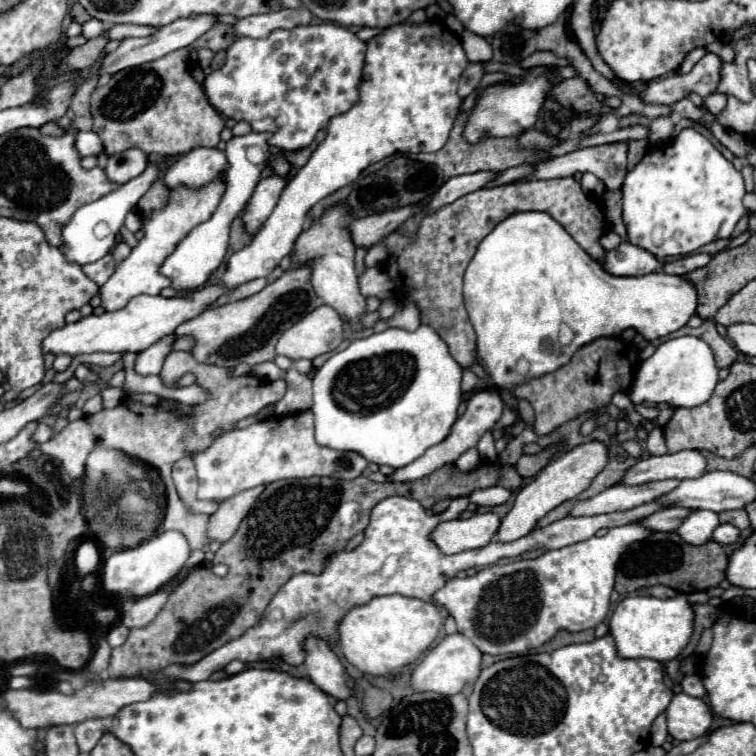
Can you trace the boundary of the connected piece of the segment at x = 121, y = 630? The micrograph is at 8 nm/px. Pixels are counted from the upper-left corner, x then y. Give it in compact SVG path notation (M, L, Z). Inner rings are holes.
M115 625L109 633L107 633L107 641L109 641L109 645L111 647L119 647L119 645L123 645L125 643L125 639L127 639L127 635L129 635L129 627L125 627L125 625Z

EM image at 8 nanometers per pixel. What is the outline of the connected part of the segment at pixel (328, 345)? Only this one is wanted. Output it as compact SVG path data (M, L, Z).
M321 305L281 335L277 353L293 361L315 359L317 355L337 349L341 341L343 321L339 313L329 305Z

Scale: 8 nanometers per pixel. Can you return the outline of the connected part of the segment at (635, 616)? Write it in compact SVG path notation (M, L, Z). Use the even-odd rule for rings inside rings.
M677 595L671 599L657 597L625 597L617 603L611 619L609 619L609 635L615 639L617 655L625 659L641 659L649 657L655 661L671 661L675 659L685 645L689 643L693 633L693 609L685 595Z

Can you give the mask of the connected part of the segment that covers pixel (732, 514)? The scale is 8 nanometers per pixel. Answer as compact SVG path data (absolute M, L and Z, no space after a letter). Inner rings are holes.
M745 509L721 511L721 513L719 513L719 519L721 519L723 523L731 523L731 525L735 525L735 527L739 527L739 529L749 527L749 517L745 515Z

